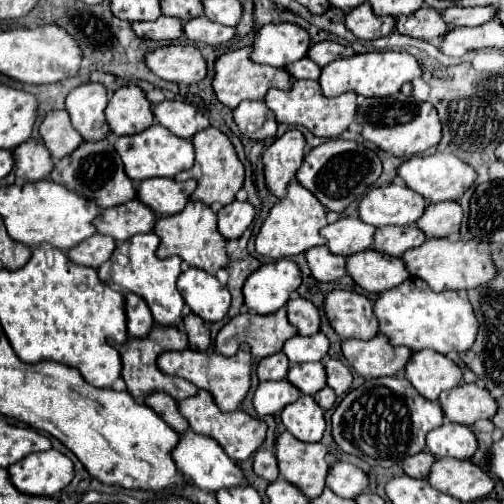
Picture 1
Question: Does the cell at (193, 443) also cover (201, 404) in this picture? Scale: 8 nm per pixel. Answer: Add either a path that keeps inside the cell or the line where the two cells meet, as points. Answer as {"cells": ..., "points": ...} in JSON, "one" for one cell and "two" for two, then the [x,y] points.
{"cells":"two","points":[[190,429],[195,434],[202,434],[204,437],[216,440],[221,445],[221,448],[225,450],[227,456],[236,463],[239,463]]}

